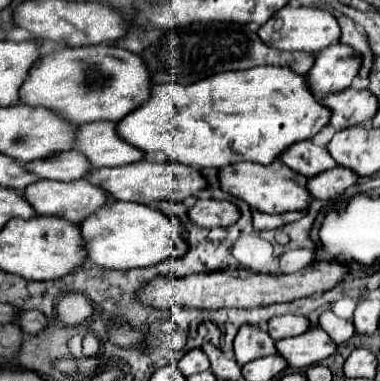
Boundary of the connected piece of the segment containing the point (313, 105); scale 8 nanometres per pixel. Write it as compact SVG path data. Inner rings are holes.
M254 67L246 71L224 71L210 75L192 85L164 83L152 87L152 97L118 121L118 135L132 143L134 147L156 153L162 151L170 161L190 165L196 169L216 167L222 169L230 163L254 161L254 163L274 163L286 147L312 139L330 121L330 111L324 107L312 91L306 87L306 77L294 75L290 67Z

